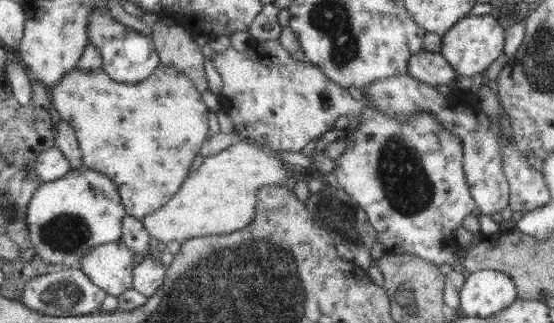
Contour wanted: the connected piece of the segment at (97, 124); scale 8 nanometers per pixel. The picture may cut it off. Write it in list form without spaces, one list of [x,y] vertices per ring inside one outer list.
[[[161,63],[147,79],[133,84],[113,81],[102,68],[89,73],[83,73],[80,69],[74,69],[63,77],[61,81],[58,81],[57,84],[51,87],[51,95],[53,95],[53,112],[57,116],[60,116],[60,119],[64,119],[75,132],[82,153],[83,166],[95,172],[105,173],[105,176],[113,181],[117,191],[119,191],[125,212],[139,220],[151,215],[151,213],[155,213],[155,211],[159,211],[162,205],[165,205],[167,201],[170,201],[175,196],[175,193],[183,185],[183,181],[190,175],[189,169],[191,169],[197,154],[200,153],[203,141],[211,135],[211,128],[214,127],[212,126],[213,120],[210,118],[208,108],[201,99],[201,92],[194,86],[192,81],[185,74]]]

